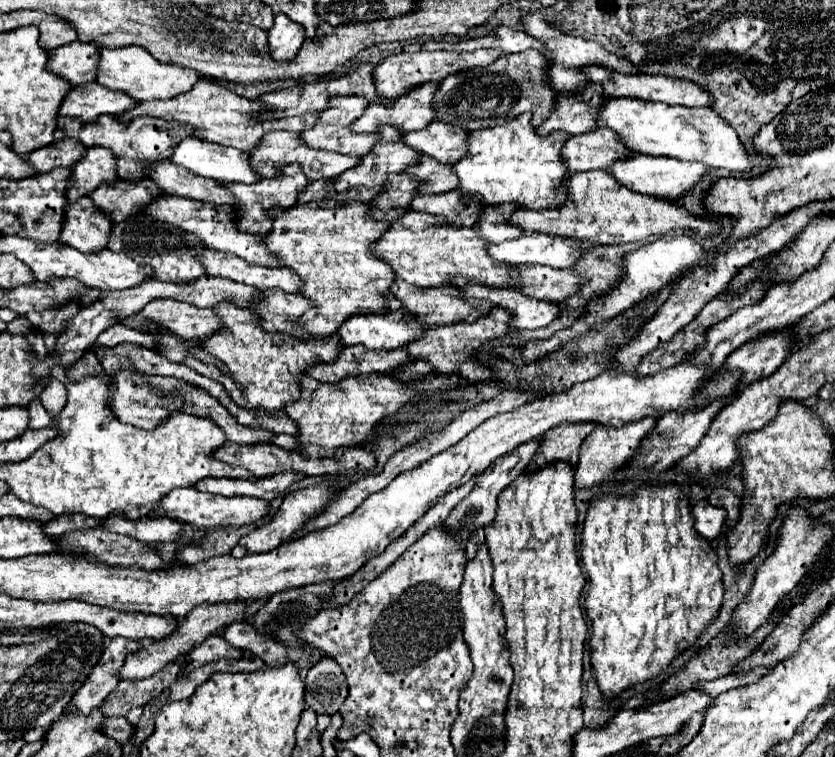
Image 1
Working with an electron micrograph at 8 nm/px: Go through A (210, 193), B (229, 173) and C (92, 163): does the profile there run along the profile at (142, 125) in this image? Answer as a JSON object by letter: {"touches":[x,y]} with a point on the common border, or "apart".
{"A":{"touches":[153,163]},"B":{"touches":[177,143]},"C":{"touches":[109,152]}}

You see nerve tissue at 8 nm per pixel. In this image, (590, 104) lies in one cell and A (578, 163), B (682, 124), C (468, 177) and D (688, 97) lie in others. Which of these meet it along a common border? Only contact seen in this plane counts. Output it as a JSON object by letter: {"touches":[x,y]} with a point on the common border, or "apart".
{"A":{"touches":[584,132]},"B":{"touches":[597,111]},"C":{"touches":[550,132]},"D":{"touches":[601,88]}}

